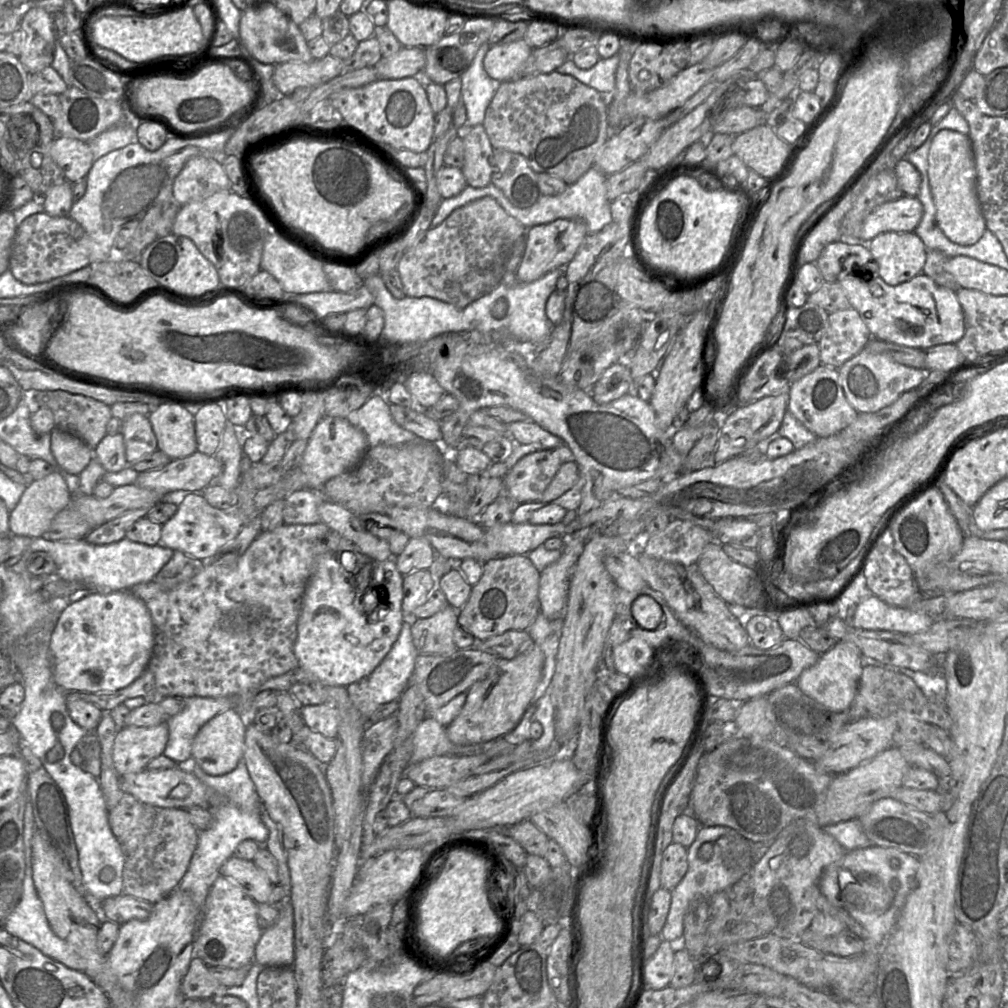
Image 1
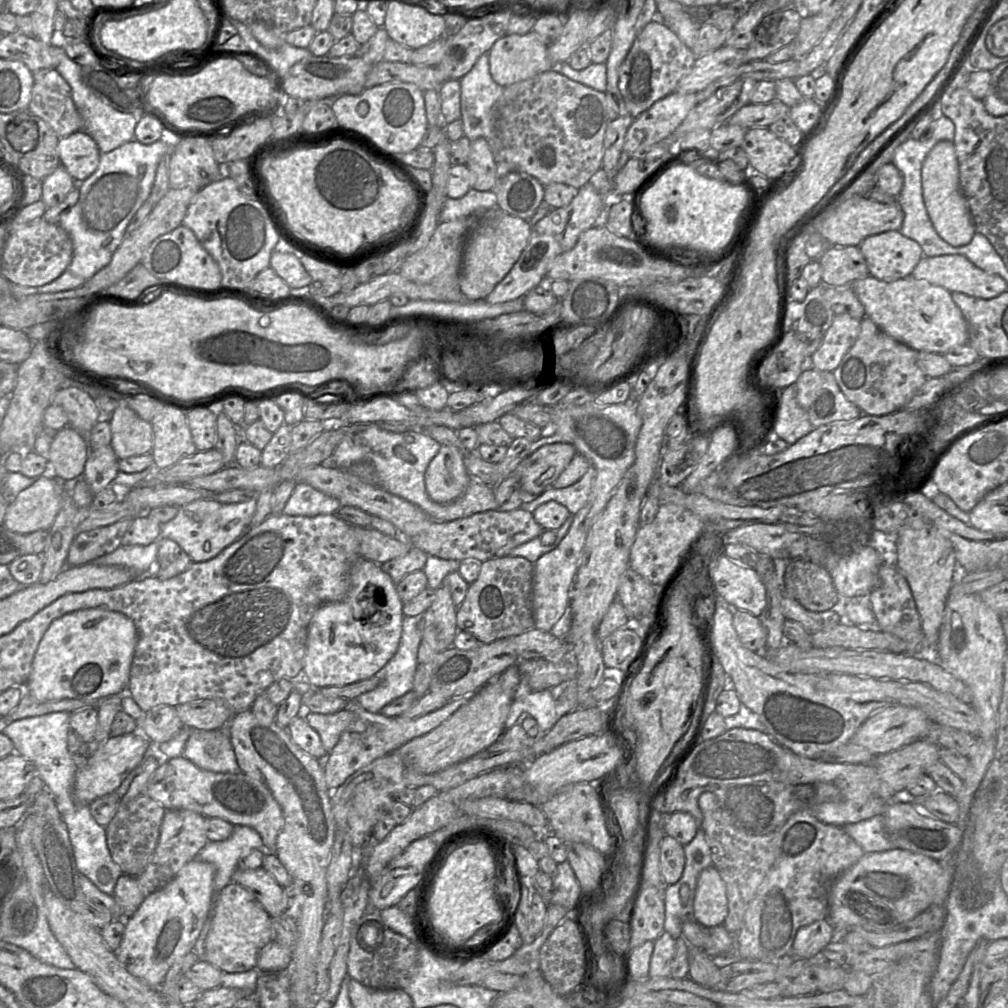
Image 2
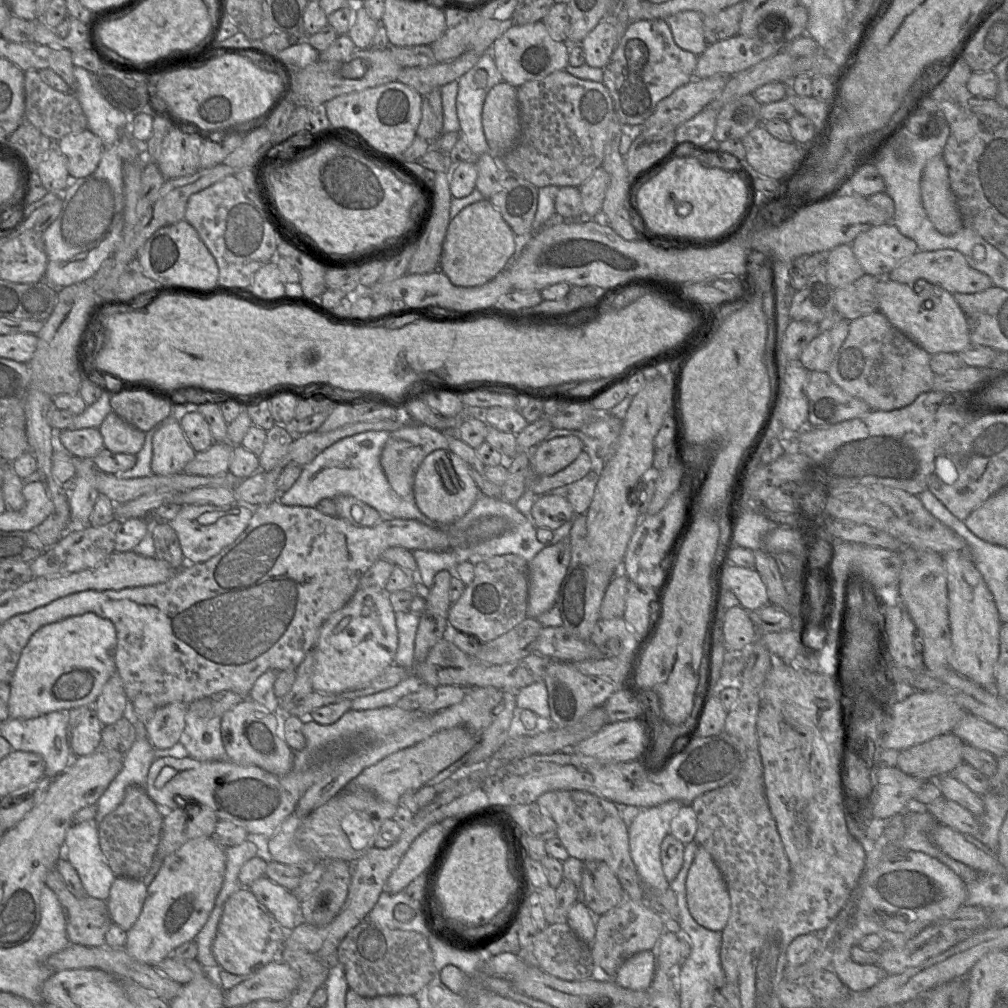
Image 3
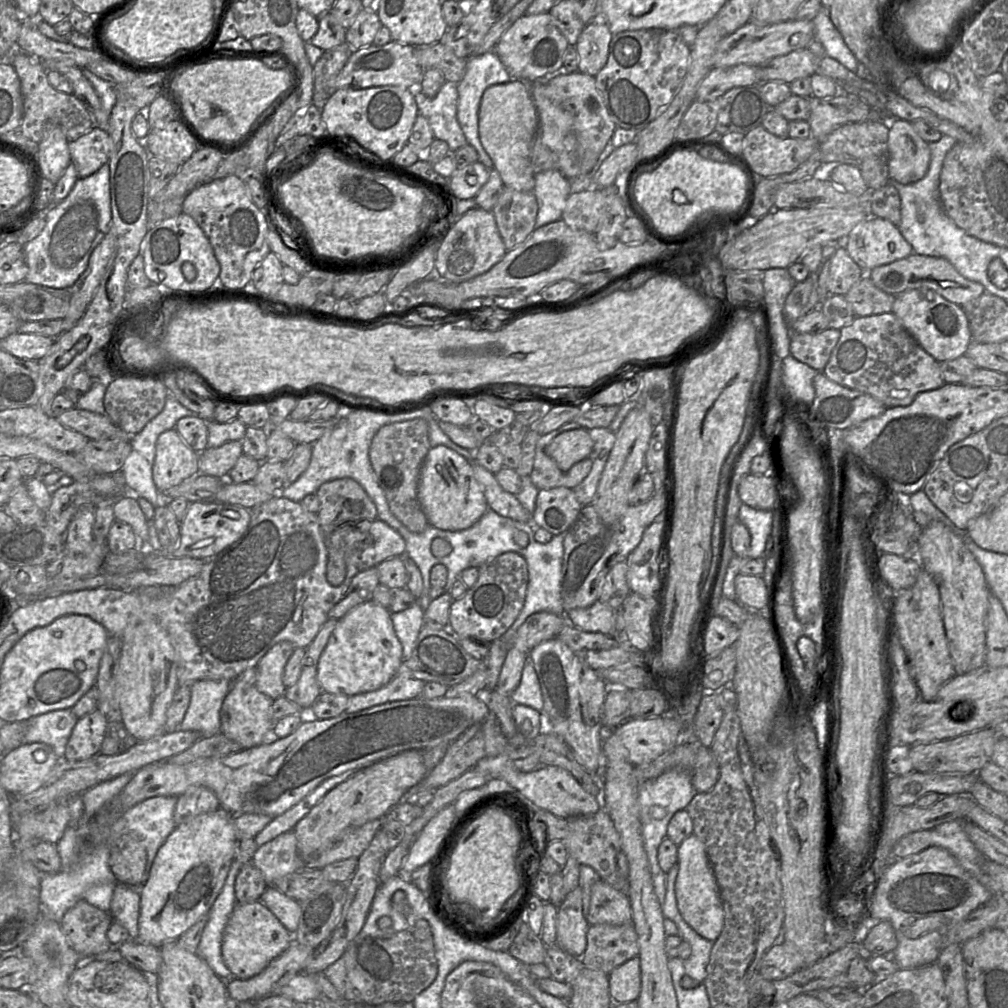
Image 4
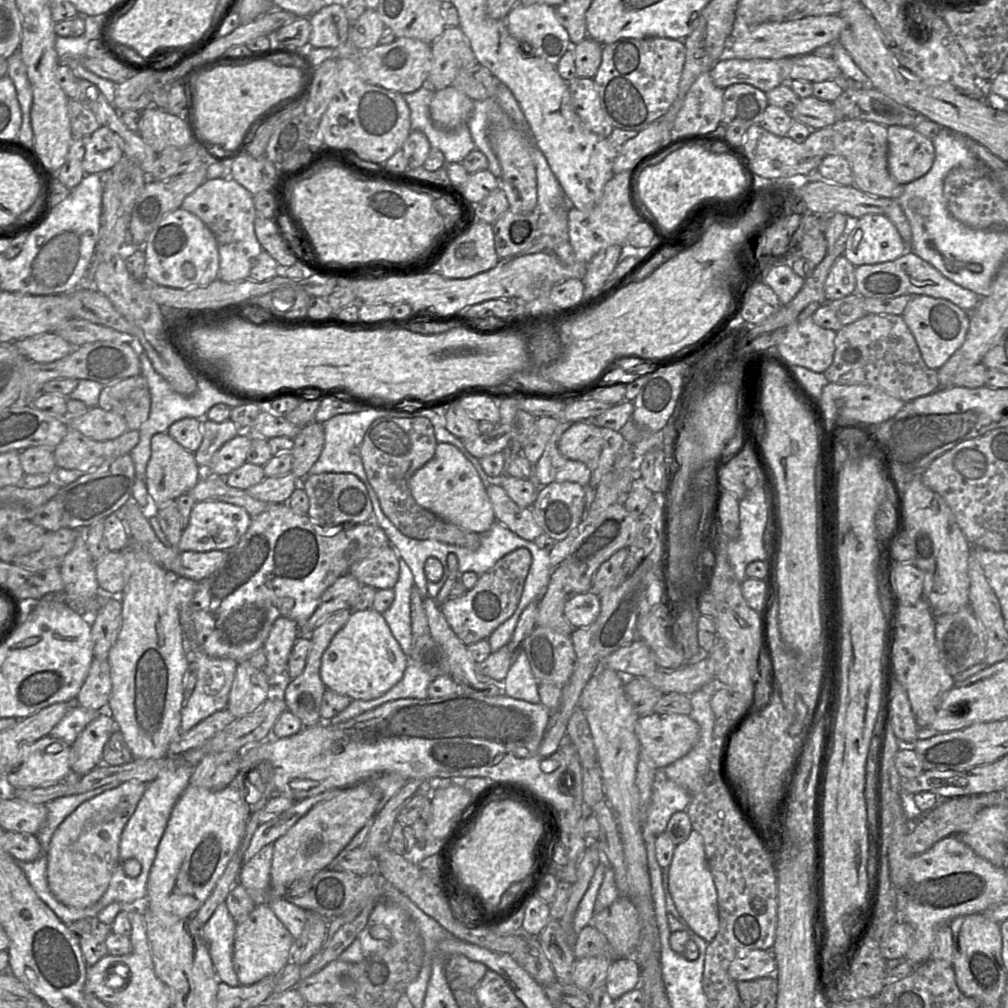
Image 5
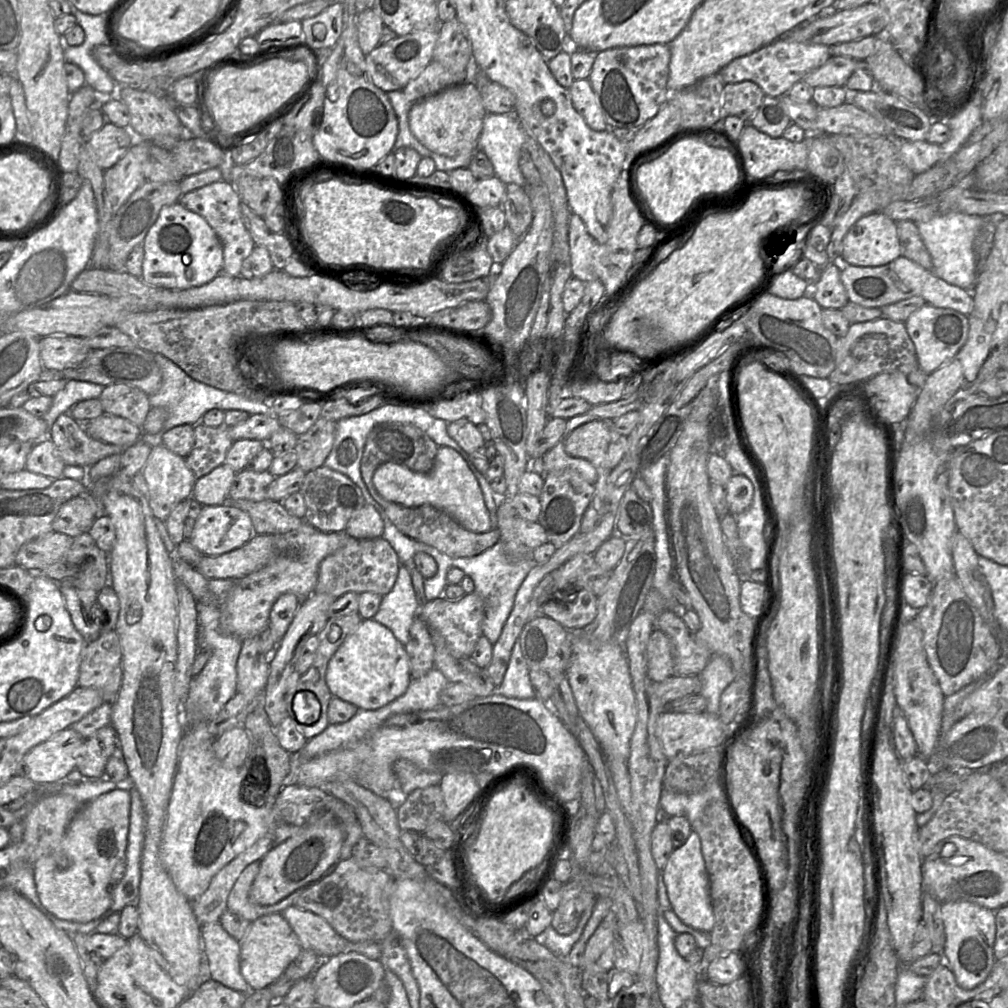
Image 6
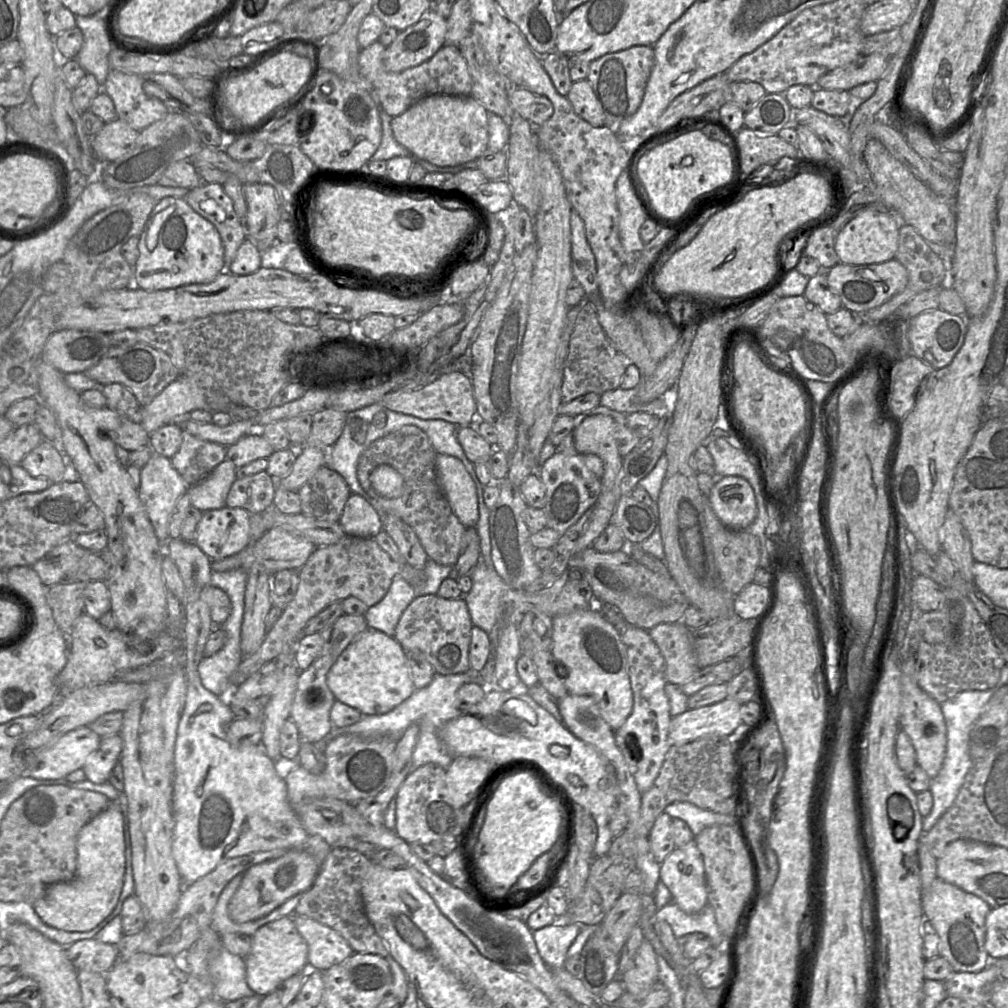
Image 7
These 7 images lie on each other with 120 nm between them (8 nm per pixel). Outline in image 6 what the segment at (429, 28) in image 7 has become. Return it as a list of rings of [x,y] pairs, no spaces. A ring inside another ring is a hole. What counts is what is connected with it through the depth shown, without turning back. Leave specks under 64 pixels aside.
[[[427,29],[397,36],[385,44],[379,44],[368,55],[365,55],[367,69],[373,83],[385,92],[402,90],[432,61],[437,39],[438,29]]]

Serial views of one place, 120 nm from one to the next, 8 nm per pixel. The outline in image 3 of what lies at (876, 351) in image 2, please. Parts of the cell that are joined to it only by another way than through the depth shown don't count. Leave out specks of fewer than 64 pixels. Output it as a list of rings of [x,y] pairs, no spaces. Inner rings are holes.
[[[875,311],[849,322],[849,333],[827,373],[836,385],[865,401],[872,410],[890,411],[911,404],[921,393],[932,391],[935,373],[930,359],[929,353],[897,329],[882,312]]]

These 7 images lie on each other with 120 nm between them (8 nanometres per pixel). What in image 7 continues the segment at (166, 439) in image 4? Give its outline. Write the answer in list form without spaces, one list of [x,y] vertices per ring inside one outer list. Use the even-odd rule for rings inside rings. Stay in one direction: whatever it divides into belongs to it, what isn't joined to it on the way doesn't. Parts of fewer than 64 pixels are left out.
[[[154,454],[141,468],[138,496],[161,543],[170,539],[168,532],[170,515],[178,499],[187,490],[187,484],[167,457]]]

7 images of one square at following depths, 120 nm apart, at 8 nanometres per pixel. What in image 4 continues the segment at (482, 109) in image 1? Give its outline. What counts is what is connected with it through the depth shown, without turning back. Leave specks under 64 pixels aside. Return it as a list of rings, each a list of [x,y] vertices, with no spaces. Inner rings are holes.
[[[489,51],[482,55],[466,58],[466,73],[458,83],[457,119],[464,133],[467,144],[472,146],[478,153],[478,161],[488,169],[493,169],[494,164],[483,148],[479,139],[479,108],[483,93],[494,84],[503,84],[512,80],[510,73],[502,64],[495,51]]]

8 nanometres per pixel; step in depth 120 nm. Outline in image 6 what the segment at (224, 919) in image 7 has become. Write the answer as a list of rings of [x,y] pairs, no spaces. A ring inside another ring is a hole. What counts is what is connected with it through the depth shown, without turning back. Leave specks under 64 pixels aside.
[[[260,860],[254,861],[245,867],[233,885],[227,899],[227,909],[249,922],[253,922],[264,915],[281,913],[285,907],[289,906],[290,901],[295,900],[307,888],[301,887],[272,905],[260,906],[253,904],[249,901],[249,891],[259,869]]]

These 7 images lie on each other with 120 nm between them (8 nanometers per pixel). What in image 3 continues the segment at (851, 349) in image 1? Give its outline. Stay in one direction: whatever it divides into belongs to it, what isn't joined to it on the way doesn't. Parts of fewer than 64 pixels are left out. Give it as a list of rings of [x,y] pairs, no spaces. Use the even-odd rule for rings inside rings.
[[[843,320],[832,329],[820,333],[803,350],[799,360],[809,371],[828,372],[849,333],[849,322]]]

